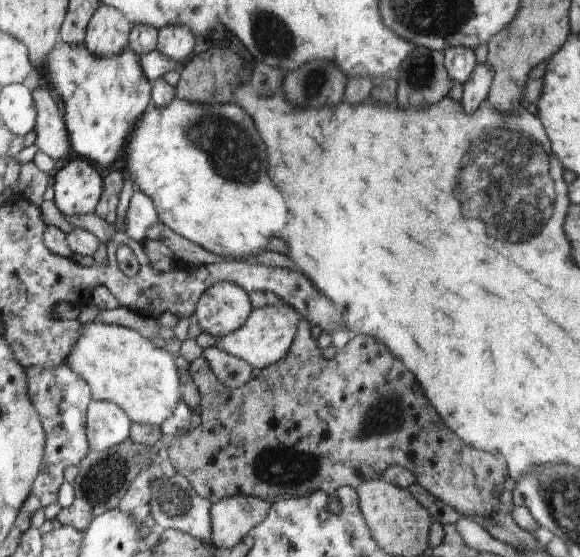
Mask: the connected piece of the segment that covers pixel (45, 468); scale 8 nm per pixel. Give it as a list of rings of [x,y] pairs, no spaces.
[[[66,364],[50,367],[34,367],[26,369],[25,375],[27,378],[27,387],[29,395],[34,405],[35,411],[38,413],[43,431],[45,432],[45,449],[42,457],[38,474],[34,479],[31,494],[36,496],[41,502],[42,508],[49,504],[57,502],[57,492],[60,485],[64,482],[64,470],[68,466],[77,466],[79,462],[86,456],[89,451],[87,441],[87,408],[91,400],[91,390],[83,378],[77,374]]]

